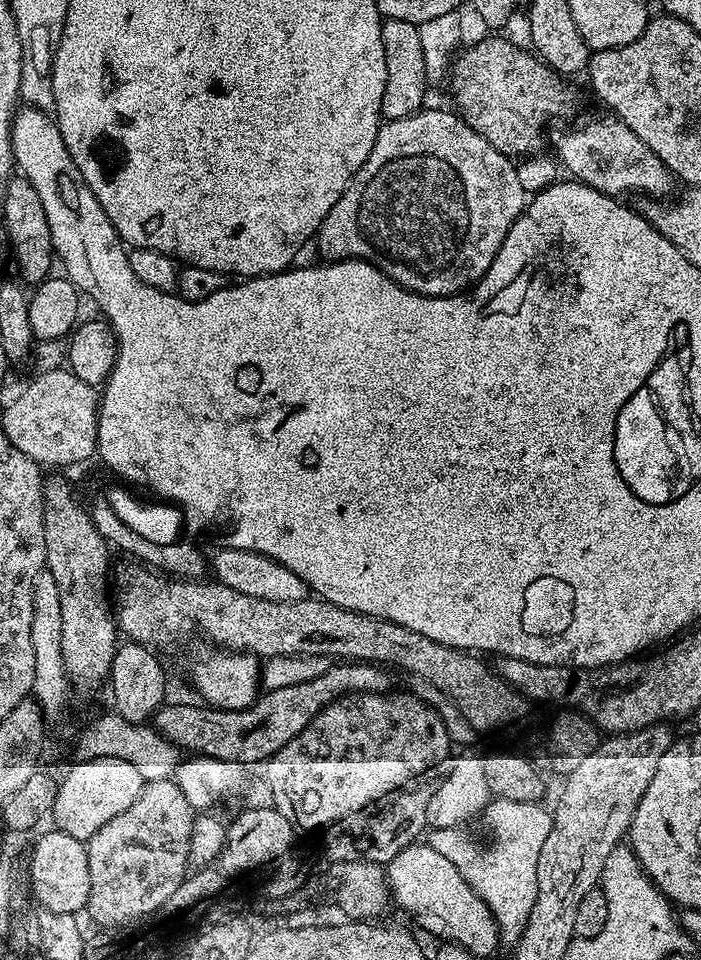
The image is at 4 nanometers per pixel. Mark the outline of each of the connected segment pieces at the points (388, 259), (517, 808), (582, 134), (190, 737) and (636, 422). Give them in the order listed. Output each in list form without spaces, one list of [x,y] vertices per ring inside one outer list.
[[[425,107],[423,110],[416,112],[413,116],[407,116],[401,120],[390,120],[381,123],[376,141],[374,142],[374,150],[370,150],[370,154],[366,158],[366,162],[354,174],[354,178],[348,181],[348,188],[338,198],[338,202],[334,202],[334,206],[330,210],[330,214],[326,214],[326,218],[320,224],[320,231],[318,233],[318,241],[320,240],[321,257],[331,258],[332,260],[366,260],[368,263],[373,264],[378,271],[388,276],[396,284],[401,284],[404,288],[409,288],[411,292],[416,292],[420,296],[454,296],[463,293],[473,282],[481,280],[486,274],[486,270],[490,270],[490,266],[494,262],[494,258],[498,254],[498,250],[502,246],[502,242],[506,238],[506,234],[510,230],[510,226],[514,226],[514,222],[518,217],[523,216],[526,207],[526,193],[522,182],[518,182],[518,174],[516,173],[513,161],[507,156],[503,156],[498,150],[494,150],[494,146],[490,146],[490,142],[486,142],[486,138],[482,138],[471,128],[465,120],[460,119],[455,111],[443,112],[440,108]]]
[[[492,798],[488,801],[487,808],[482,813],[484,824],[488,827],[488,832],[492,835],[492,841],[483,848],[480,844],[475,844],[470,837],[463,831],[463,827],[454,828],[433,828],[426,836],[426,843],[438,854],[445,858],[450,858],[454,866],[466,878],[468,885],[478,893],[482,902],[492,911],[492,916],[496,920],[496,927],[499,935],[505,941],[519,941],[520,936],[524,933],[525,918],[534,910],[534,898],[538,894],[538,854],[542,849],[542,844],[546,841],[546,836],[550,832],[552,813],[548,808],[544,809],[543,803],[537,802],[506,802]]]
[[[610,114],[603,115],[570,130],[558,130],[553,136],[551,133],[550,144],[553,144],[555,157],[563,169],[565,166],[579,183],[610,196],[619,197],[622,192],[645,192],[643,195],[648,198],[671,197],[677,191],[678,180],[664,165],[662,158],[658,158],[658,154],[654,154],[654,150],[650,150],[650,146],[646,146],[646,142],[642,142],[642,138],[634,134],[634,130],[630,130],[630,126]]]
[[[336,662],[313,680],[298,682],[294,686],[269,688],[257,695],[250,707],[240,708],[236,712],[201,706],[199,703],[168,702],[157,708],[154,727],[165,740],[185,753],[245,766],[259,765],[280,750],[290,738],[297,736],[327,704],[339,696],[389,691],[393,687],[392,680],[384,672],[387,671],[381,665],[369,662]]]
[[[646,386],[639,388],[618,412],[612,449],[619,476],[627,488],[648,505],[668,504],[675,497],[674,468],[676,462],[678,466],[678,456],[670,442],[672,444],[669,428],[653,393]]]

